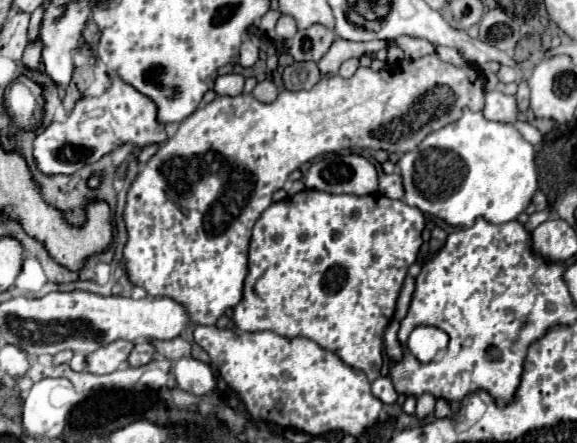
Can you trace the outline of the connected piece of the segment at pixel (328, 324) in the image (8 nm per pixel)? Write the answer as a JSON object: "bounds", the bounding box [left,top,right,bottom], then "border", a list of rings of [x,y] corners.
{"bounds":[231,190,425,382],"border":[[[303,190],[271,204],[253,226],[243,298],[233,308],[231,316],[233,332],[271,330],[289,340],[309,338],[373,382],[381,376],[383,368],[383,330],[393,318],[407,270],[417,260],[417,252],[423,244],[423,228],[425,216],[421,210],[403,200],[391,200],[379,194],[337,196],[319,190]]]}

